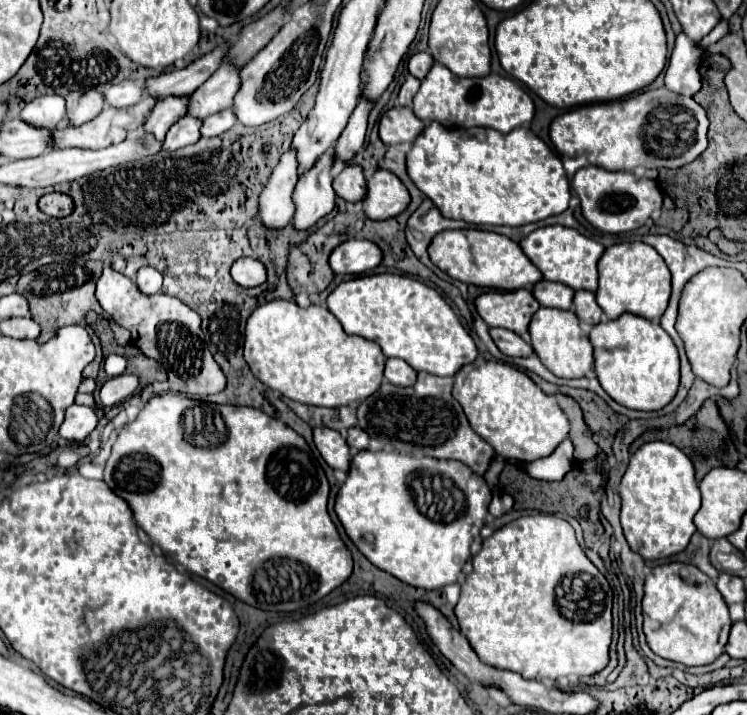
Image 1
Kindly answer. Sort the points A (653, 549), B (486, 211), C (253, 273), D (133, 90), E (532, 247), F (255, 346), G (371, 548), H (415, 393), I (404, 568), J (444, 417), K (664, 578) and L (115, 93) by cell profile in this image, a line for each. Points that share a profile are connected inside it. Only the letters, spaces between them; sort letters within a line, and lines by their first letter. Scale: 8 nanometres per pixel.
A
B
C
D L
E
F
G I
H J
K

